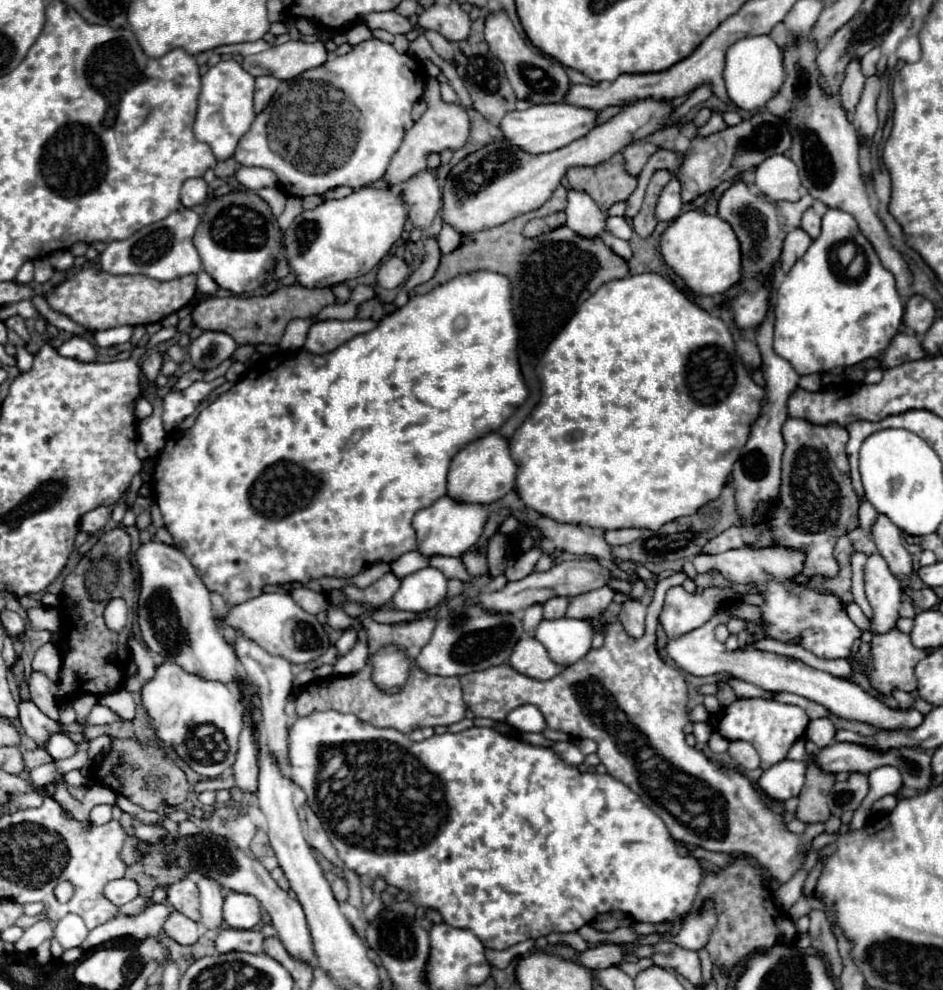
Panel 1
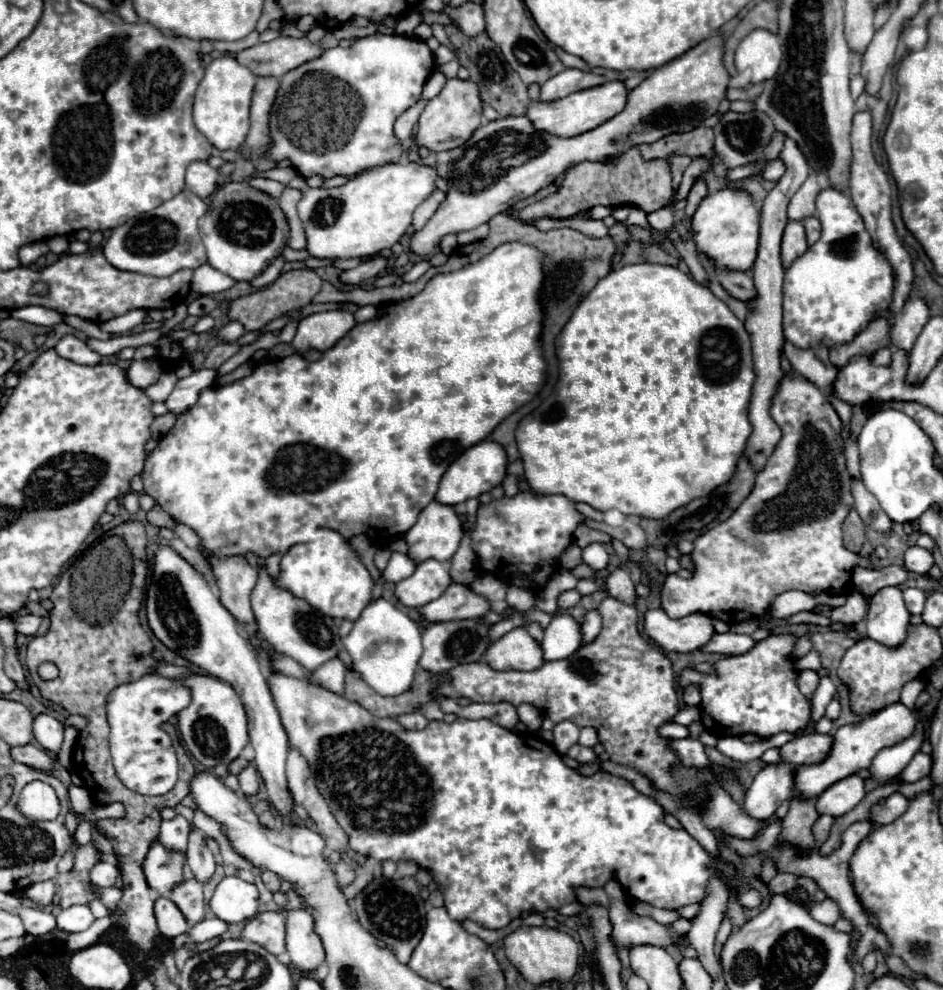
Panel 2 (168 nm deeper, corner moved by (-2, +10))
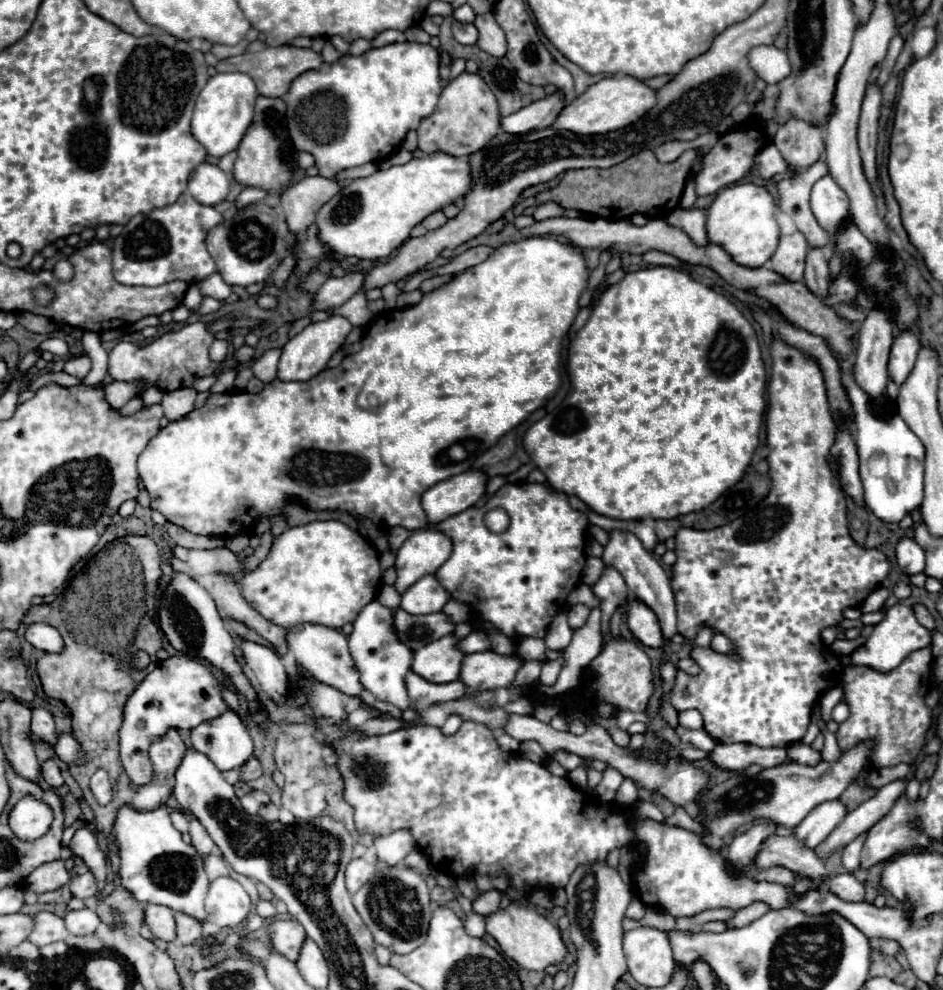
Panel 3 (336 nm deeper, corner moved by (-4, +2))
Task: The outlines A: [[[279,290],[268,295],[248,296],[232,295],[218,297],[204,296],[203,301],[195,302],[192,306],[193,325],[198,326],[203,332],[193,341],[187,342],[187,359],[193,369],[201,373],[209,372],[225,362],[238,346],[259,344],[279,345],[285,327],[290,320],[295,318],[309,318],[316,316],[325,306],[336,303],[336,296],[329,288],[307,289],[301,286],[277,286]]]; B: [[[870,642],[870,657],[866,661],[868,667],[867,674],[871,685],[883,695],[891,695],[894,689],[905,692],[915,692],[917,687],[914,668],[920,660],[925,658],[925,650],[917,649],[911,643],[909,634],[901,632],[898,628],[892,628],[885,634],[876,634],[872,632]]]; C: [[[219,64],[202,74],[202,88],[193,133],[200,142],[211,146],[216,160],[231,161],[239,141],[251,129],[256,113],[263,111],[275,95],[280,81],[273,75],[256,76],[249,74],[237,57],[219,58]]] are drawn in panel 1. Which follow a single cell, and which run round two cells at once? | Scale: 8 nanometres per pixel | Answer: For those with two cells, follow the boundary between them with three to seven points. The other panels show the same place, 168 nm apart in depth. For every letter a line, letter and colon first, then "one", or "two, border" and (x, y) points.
A: two, border (203, 331), (224, 331), (238, 345)
B: one
C: two, border (255, 77), (253, 86), (253, 109), (255, 113)

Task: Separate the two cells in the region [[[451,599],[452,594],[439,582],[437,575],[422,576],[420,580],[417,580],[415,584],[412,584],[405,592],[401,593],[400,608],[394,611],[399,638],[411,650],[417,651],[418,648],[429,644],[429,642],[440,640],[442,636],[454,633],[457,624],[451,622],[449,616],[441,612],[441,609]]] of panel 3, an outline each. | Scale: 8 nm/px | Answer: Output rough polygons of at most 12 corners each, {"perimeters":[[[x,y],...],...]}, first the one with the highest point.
{"perimeters":[[[429,574],[401,593],[414,616],[441,611],[452,594]],[[441,611],[394,613],[399,638],[414,651],[454,633]]]}

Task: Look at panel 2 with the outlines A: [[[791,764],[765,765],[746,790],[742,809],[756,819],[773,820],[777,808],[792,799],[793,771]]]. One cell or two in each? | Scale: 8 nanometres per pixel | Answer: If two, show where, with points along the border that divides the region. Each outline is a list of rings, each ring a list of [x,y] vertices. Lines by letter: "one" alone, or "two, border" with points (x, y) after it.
A: one

